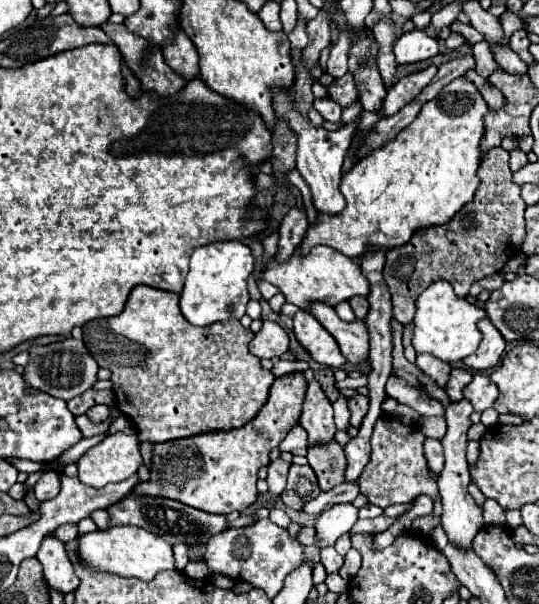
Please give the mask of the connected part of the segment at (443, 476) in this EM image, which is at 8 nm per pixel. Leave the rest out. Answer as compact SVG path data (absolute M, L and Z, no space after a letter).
M462 399L458 403L450 403L450 407L446 409L446 423L448 423L448 431L442 439L444 445L444 455L446 455L446 463L444 469L438 477L438 489L440 489L440 497L444 503L444 511L442 511L442 527L448 535L448 539L452 543L456 543L462 549L470 549L472 547L472 539L478 533L478 529L482 529L484 519L482 519L482 509L476 505L476 501L470 497L468 493L468 483L470 483L470 473L468 473L468 461L466 461L466 445L468 445L468 429L472 425L470 415L474 413L472 405L468 399Z

